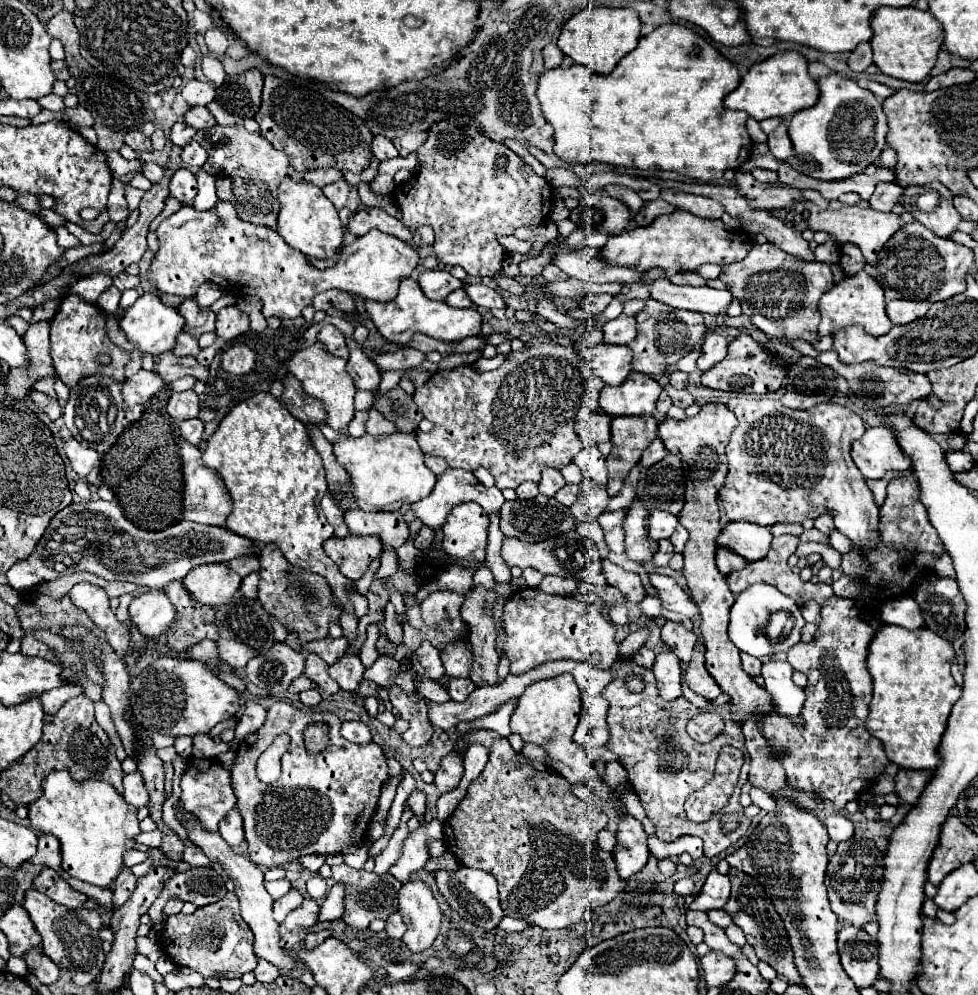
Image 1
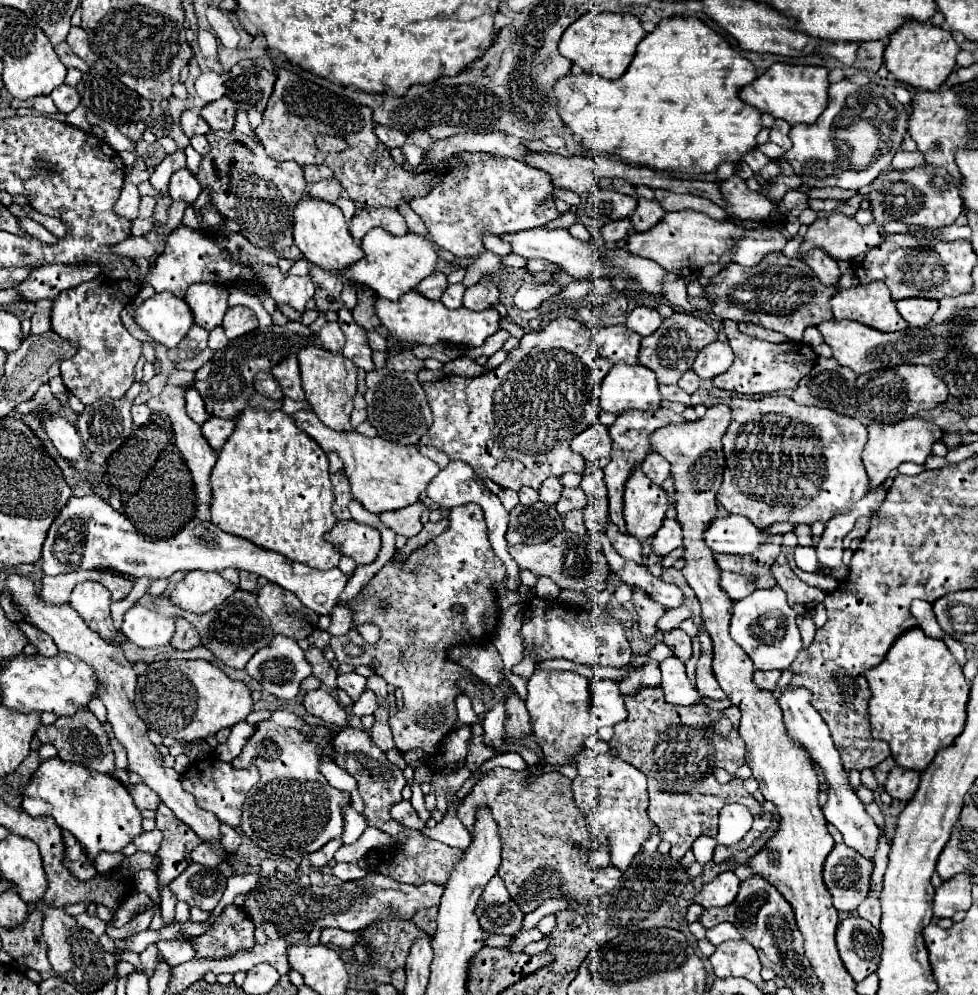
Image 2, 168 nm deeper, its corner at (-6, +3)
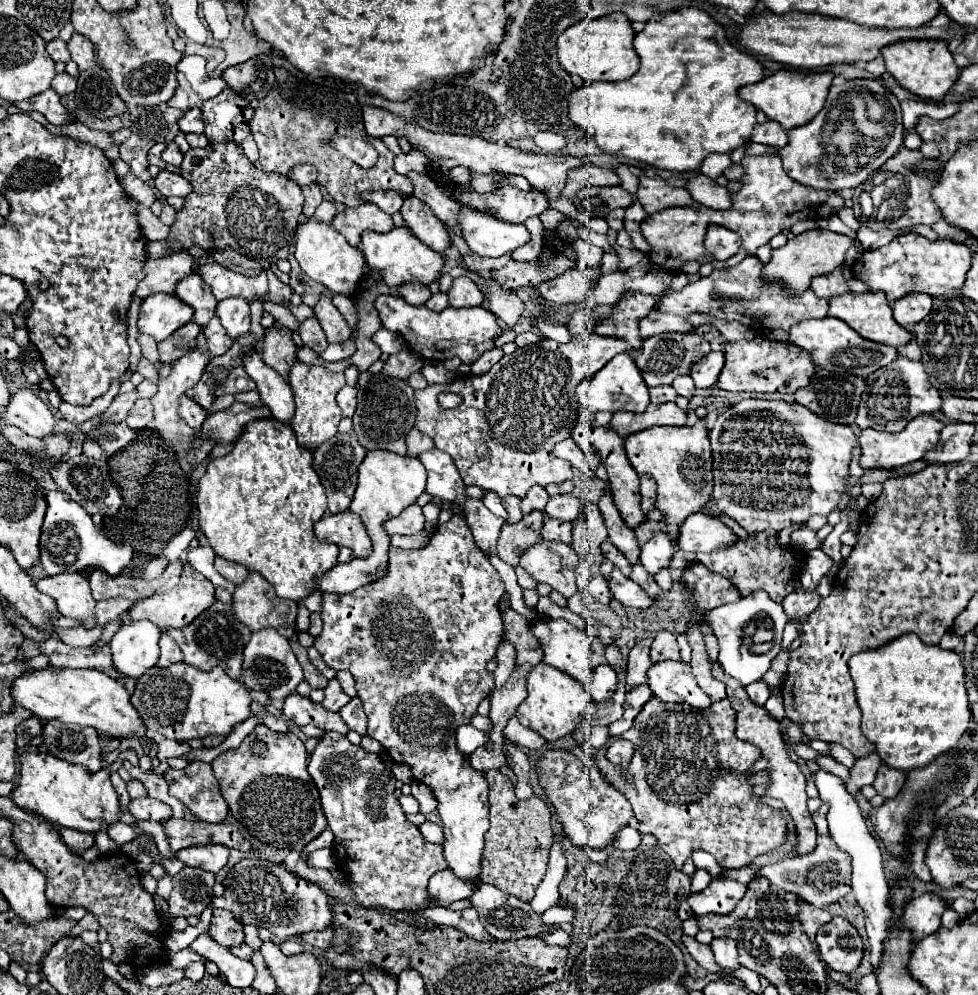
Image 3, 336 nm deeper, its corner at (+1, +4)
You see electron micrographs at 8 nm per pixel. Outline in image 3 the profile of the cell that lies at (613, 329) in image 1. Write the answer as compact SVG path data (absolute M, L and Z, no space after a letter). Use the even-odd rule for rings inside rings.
M651 311L649 317L645 317L639 323L639 329L641 329L643 339L653 337L653 335L661 335L661 333L689 333L689 331L695 331L695 327L685 317L665 315L665 313L659 313L659 311Z

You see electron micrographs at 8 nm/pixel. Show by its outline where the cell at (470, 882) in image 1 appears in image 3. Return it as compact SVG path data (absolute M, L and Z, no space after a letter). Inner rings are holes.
M481 883L477 887L477 891L473 893L473 897L471 897L471 903L477 909L479 919L481 919L483 927L489 931L489 935L495 937L495 939L501 939L501 941L505 941L505 939L523 939L523 937L545 937L545 935L553 933L559 927L559 925L543 923L541 915L535 913L527 901L511 897L511 895L499 891L497 887L493 887L493 885Z

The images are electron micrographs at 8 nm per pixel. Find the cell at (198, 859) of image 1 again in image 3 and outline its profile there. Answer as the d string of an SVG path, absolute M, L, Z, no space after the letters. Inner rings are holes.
M195 845L185 847L177 853L177 859L189 867L199 867L211 873L217 873L225 867L229 857L229 849L223 845Z

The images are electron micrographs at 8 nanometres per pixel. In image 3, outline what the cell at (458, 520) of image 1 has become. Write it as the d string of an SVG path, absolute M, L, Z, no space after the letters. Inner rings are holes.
M453 515L451 521L447 521L445 525L439 525L439 529L433 533L431 541L417 551L403 551L403 549L389 549L389 569L387 575L381 577L375 583L369 583L365 587L359 587L353 593L347 595L339 595L339 593L323 593L323 609L321 609L321 617L323 620L323 630L317 639L315 639L315 649L319 652L322 659L333 667L335 671L349 671L355 677L355 689L357 695L363 703L363 709L369 717L369 729L367 735L373 737L375 741L379 741L387 753L391 755L391 759L395 763L403 763L411 767L411 773L415 777L415 781L425 783L427 787L433 789L435 799L437 799L437 811L441 817L441 827L445 833L445 843L443 843L443 851L445 851L445 859L449 863L449 867L453 869L453 873L461 879L471 879L477 881L479 873L481 873L481 853L483 853L483 845L485 845L485 833L489 829L489 805L487 805L487 781L483 777L483 773L473 771L473 767L469 767L469 755L461 753L455 745L455 733L459 725L467 725L471 723L471 717L477 713L479 703L489 697L489 693L495 687L493 675L485 669L487 661L491 661L495 657L495 649L497 645L503 641L503 619L501 619L501 611L499 611L499 599L505 593L505 587L499 579L499 573L493 569L493 565L489 563L489 557L475 545L473 535L465 523L463 517Z

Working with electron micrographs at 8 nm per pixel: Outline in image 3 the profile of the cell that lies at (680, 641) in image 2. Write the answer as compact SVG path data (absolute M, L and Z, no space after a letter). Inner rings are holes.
M659 631L653 637L651 649L649 649L649 657L651 657L653 663L659 663L659 661L681 661L675 635L669 633L669 631Z

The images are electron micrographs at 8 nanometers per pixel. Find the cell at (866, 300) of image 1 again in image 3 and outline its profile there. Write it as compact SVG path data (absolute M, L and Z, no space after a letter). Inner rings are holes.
M881 291L863 293L863 295L857 295L857 293L837 295L837 297L829 299L829 315L845 321L861 337L865 337L869 341L875 341L875 343L885 343L885 345L891 345L891 347L903 347L913 339L913 335L893 319L891 305Z

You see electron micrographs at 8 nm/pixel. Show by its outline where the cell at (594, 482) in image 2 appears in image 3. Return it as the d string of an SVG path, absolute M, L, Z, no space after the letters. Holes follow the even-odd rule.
M585 503L581 507L581 513L579 513L579 519L573 527L573 541L571 541L571 547L573 551L579 555L579 563L575 567L575 577L577 577L577 591L581 593L583 597L583 603L589 607L591 603L601 603L601 605L609 605L611 601L611 593L609 593L609 585L605 581L605 577L601 575L599 571L599 563L603 559L601 555L601 549L599 545L607 539L607 529L605 529L605 523L603 523L603 517L601 517L601 511L597 505L593 503Z

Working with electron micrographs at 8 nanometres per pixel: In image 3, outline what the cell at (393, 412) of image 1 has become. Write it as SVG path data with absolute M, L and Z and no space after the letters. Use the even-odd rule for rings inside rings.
M361 373L359 375L359 393L357 393L357 411L353 415L353 431L357 433L359 443L367 451L385 449L393 451L397 455L407 455L405 447L405 435L411 431L415 423L415 401L413 401L413 389L407 385L407 381L387 377L383 373Z

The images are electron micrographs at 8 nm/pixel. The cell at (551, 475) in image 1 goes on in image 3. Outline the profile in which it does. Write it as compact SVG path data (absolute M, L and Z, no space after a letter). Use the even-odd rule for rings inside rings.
M539 485L531 487L529 493L521 499L521 511L523 511L523 515L527 515L531 511L543 511L547 499L549 499L549 495L547 495L545 487L539 487Z

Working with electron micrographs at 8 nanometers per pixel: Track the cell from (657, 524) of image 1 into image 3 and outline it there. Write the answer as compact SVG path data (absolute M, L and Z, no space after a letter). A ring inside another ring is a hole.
M655 533L641 551L641 565L649 575L657 575L661 569L667 569L675 555L675 547L667 533Z

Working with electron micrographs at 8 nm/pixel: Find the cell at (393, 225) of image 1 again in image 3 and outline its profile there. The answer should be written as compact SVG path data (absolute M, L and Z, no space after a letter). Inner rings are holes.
M363 203L357 209L355 207L341 209L333 217L331 225L347 239L349 245L359 247L363 231L371 229L371 231L377 231L377 233L387 233L387 231L393 229L393 219L391 219L391 215L381 211L377 205Z

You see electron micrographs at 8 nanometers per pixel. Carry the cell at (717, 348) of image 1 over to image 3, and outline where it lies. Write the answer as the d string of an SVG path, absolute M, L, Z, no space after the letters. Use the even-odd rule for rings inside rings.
M711 351L709 355L705 355L697 363L693 363L691 377L695 381L695 387L711 389L717 383L723 365L725 365L725 355L723 353L715 353L715 351Z

